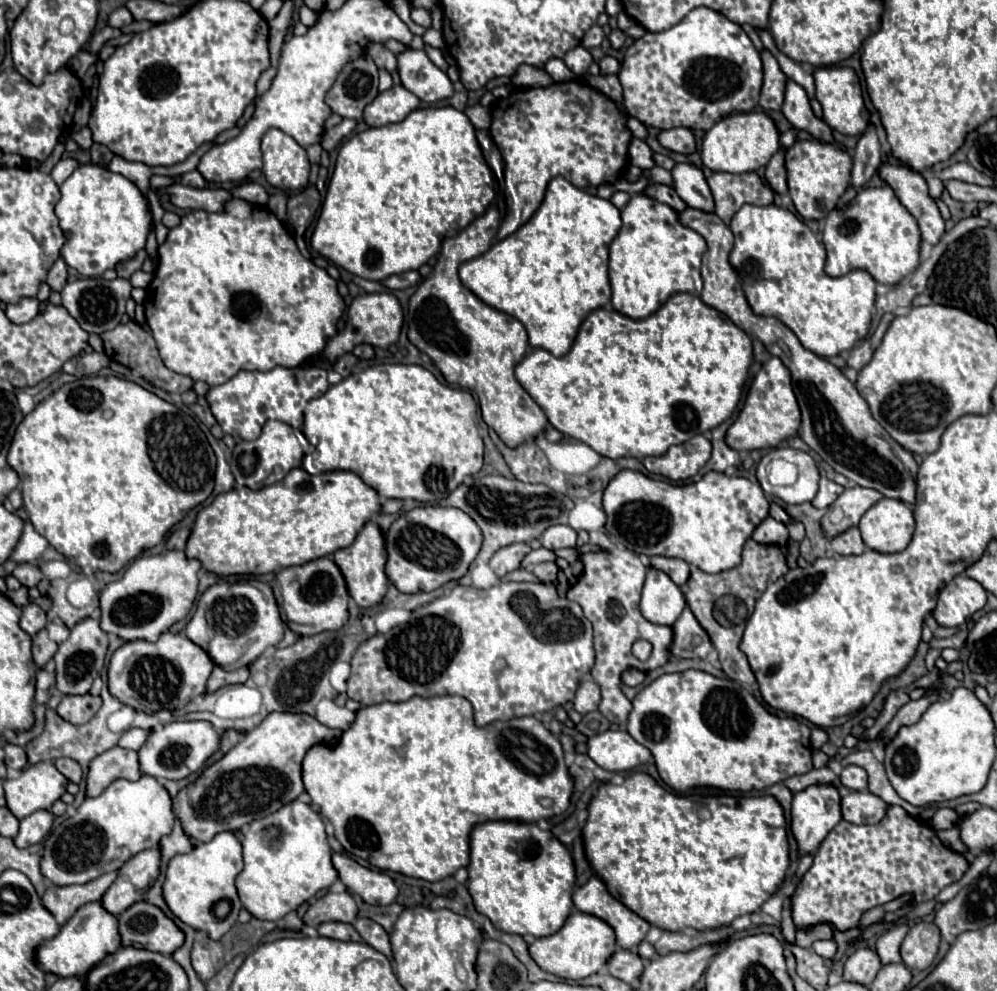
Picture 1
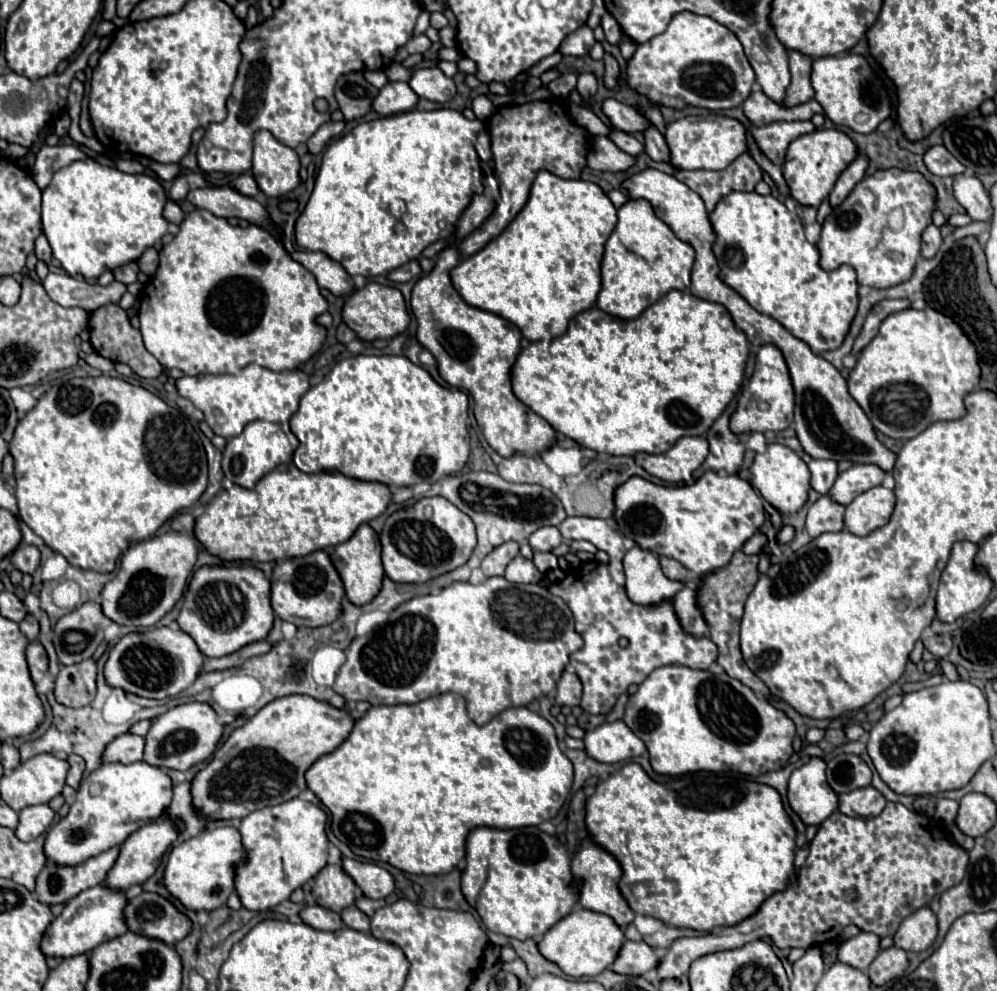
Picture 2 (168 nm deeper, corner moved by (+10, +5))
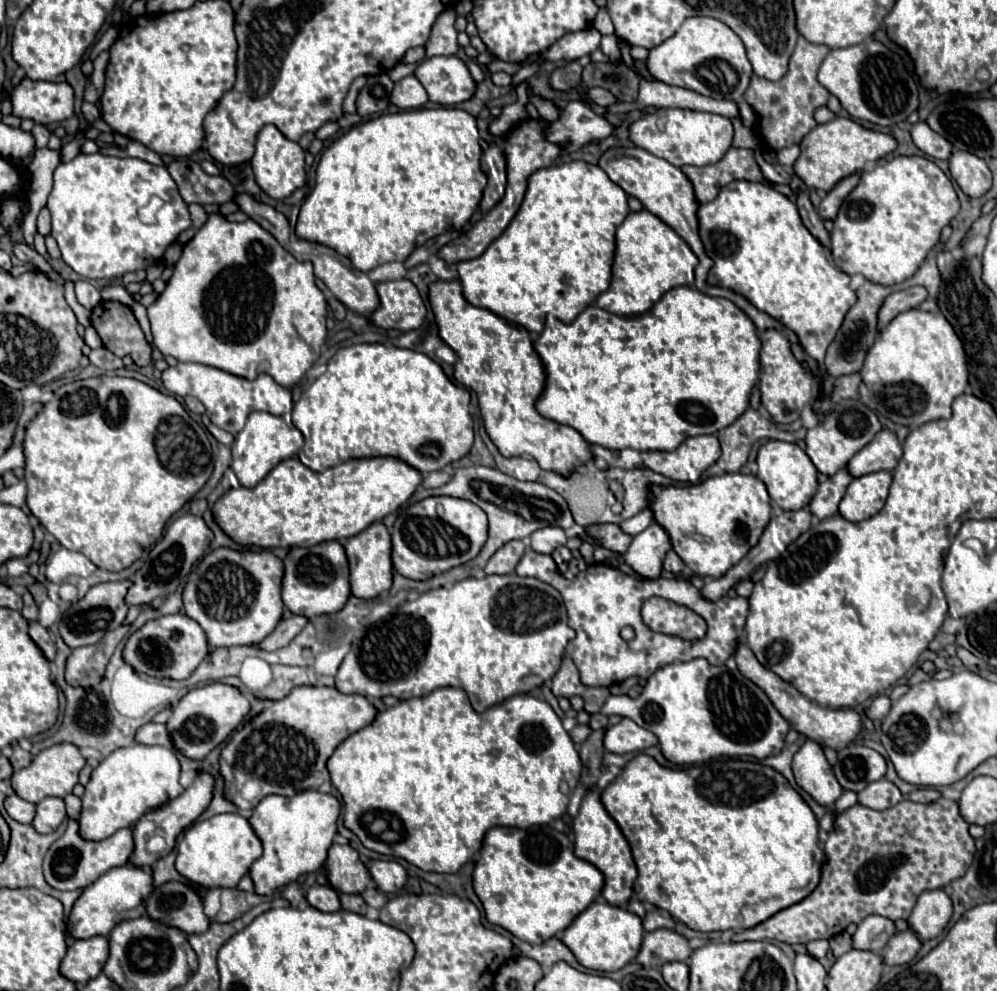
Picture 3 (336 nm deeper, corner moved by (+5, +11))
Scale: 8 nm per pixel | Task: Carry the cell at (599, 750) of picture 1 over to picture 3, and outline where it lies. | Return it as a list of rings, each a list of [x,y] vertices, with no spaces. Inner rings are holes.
[[[624,717],[620,723],[612,725],[604,737],[604,747],[610,753],[634,753],[634,751],[642,751],[642,749],[648,749],[654,745],[658,745],[656,735],[642,729],[628,717]]]

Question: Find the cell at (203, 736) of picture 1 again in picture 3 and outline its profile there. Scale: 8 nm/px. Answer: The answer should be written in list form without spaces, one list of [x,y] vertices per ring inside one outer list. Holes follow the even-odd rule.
[[[208,683],[204,687],[196,687],[188,691],[178,705],[172,709],[172,717],[166,723],[170,729],[170,737],[174,737],[174,747],[190,759],[204,759],[214,747],[224,743],[232,731],[240,725],[240,721],[250,711],[248,697],[232,685],[226,683]]]

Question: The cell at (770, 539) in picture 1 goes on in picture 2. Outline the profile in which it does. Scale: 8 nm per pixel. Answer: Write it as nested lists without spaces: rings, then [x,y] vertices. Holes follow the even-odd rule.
[[[757,531],[745,545],[743,545],[743,553],[759,553],[763,547],[767,545],[767,535]]]

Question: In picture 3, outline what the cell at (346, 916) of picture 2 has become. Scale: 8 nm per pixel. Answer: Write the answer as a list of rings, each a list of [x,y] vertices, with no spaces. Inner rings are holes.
[[[342,893],[340,895],[340,903],[342,903],[342,909],[346,909],[346,911],[366,915],[368,905],[366,905],[366,901],[360,895],[346,895],[346,893]]]

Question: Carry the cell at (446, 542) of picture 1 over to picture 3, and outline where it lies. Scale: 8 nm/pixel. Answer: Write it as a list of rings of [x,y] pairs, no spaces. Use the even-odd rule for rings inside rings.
[[[428,497],[398,511],[392,527],[394,569],[408,579],[428,579],[472,561],[488,539],[486,513],[466,499]]]

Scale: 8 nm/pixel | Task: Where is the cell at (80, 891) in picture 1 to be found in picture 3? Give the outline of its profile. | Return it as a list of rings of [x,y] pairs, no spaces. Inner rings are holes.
[[[70,819],[68,829],[60,839],[56,839],[46,857],[44,857],[44,879],[48,885],[60,891],[72,891],[72,889],[84,889],[92,885],[100,875],[104,875],[108,869],[122,867],[130,861],[130,855],[134,851],[134,839],[132,839],[132,827],[120,829],[114,835],[100,839],[100,841],[90,841],[80,837],[80,825],[78,821]]]

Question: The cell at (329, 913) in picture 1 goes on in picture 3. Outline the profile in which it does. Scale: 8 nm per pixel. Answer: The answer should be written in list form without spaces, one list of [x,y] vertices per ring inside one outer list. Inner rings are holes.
[[[334,843],[328,849],[326,875],[330,885],[340,893],[356,895],[362,893],[372,883],[368,867],[360,859],[358,851],[354,851],[350,845]]]

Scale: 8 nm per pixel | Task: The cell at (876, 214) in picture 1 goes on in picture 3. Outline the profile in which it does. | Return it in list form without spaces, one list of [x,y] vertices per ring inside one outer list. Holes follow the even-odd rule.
[[[912,155],[912,157],[894,157],[890,161],[880,161],[872,171],[860,175],[858,185],[844,199],[838,217],[834,219],[832,229],[832,257],[834,263],[848,275],[862,273],[868,281],[880,285],[894,285],[910,279],[928,251],[936,247],[942,227],[946,227],[958,213],[960,201],[956,197],[952,181],[944,171],[930,159]]]

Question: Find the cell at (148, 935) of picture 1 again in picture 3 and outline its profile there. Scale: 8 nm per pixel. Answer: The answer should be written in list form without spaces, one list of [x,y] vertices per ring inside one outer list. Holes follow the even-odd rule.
[[[168,881],[152,891],[146,899],[148,917],[182,929],[184,933],[204,933],[210,927],[210,919],[204,915],[202,897],[192,885],[180,881]]]

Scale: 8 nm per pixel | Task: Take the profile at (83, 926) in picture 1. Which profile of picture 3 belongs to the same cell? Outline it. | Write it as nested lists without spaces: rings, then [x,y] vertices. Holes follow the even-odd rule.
[[[124,865],[110,869],[90,887],[86,887],[70,913],[68,929],[76,939],[88,939],[94,935],[108,935],[122,919],[136,919],[144,915],[144,901],[152,893],[152,873],[136,865]]]

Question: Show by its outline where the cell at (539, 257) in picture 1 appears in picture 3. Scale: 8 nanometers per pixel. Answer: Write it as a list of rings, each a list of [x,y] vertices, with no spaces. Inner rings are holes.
[[[570,161],[556,167],[538,169],[530,175],[526,197],[506,231],[494,243],[490,243],[480,257],[458,263],[464,297],[472,305],[484,307],[498,317],[536,333],[544,329],[548,313],[564,323],[570,323],[578,313],[582,313],[582,309],[592,305],[602,291],[608,289],[616,249],[616,225],[622,223],[628,213],[626,191],[616,185],[598,165]]]

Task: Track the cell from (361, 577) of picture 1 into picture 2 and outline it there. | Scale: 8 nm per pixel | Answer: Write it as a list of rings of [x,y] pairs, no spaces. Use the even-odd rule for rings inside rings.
[[[359,525],[359,529],[353,533],[353,537],[345,543],[339,543],[333,553],[331,561],[335,569],[341,575],[341,581],[345,585],[345,595],[353,605],[365,605],[369,603],[381,589],[383,581],[383,565],[381,565],[381,553],[377,551],[377,533],[367,525]]]

